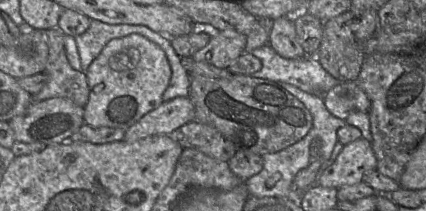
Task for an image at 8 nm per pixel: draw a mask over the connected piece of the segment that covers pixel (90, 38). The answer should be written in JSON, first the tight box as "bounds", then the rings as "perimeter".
{"bounds":[74,19,171,73],"perimeter":[[[92,19],[89,28],[83,34],[74,37],[80,56],[82,71],[84,73],[87,71],[91,63],[98,57],[98,55],[101,53],[103,48],[110,40],[125,37],[133,33],[140,34],[152,41],[153,43],[157,44],[165,52],[167,59],[170,63],[170,59],[168,58],[167,53],[168,43],[171,43],[171,38],[169,36],[157,33],[144,25],[107,24],[99,20]]]}

